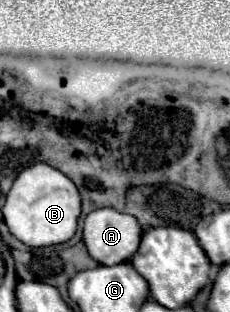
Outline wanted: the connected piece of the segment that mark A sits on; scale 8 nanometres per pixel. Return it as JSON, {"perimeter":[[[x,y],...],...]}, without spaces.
{"perimeter":[[[99,208],[99,210],[93,210],[85,218],[83,242],[85,242],[91,258],[95,258],[103,266],[129,262],[133,258],[133,254],[137,252],[137,248],[139,248],[139,242],[141,242],[141,226],[139,226],[137,218],[133,218],[131,214],[117,212],[113,208]]]}

